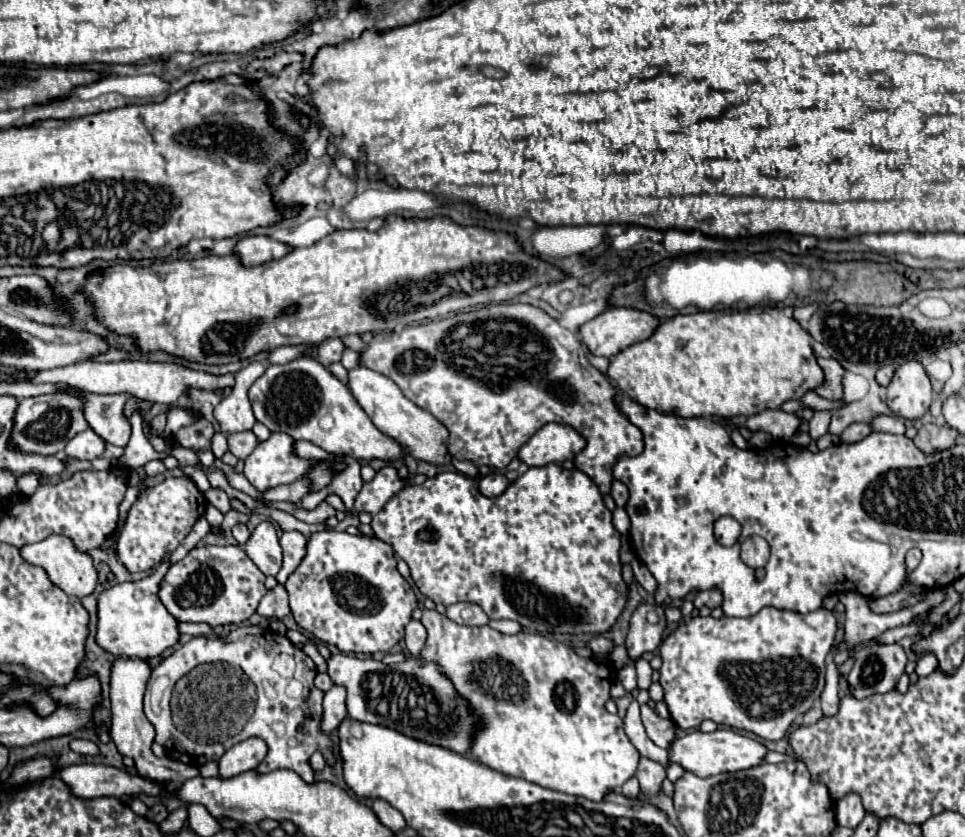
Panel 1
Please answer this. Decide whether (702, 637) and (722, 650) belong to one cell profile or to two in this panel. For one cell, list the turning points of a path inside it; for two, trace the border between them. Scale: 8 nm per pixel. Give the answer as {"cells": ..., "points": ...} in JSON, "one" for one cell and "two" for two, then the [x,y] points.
{"cells":"one","points":[[712,642]]}

